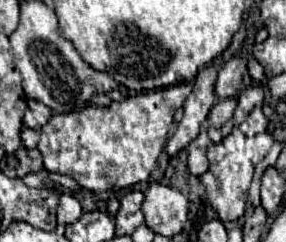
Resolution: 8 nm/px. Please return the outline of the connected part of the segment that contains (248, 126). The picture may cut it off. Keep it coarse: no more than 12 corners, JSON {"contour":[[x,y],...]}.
{"contour":[[254,108],[240,124],[246,136],[266,132],[268,120],[262,108]]}

